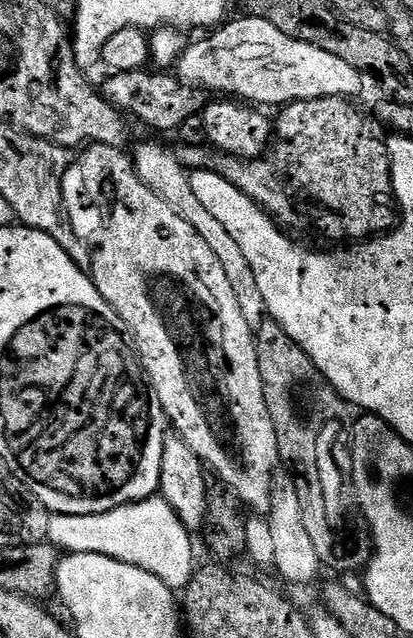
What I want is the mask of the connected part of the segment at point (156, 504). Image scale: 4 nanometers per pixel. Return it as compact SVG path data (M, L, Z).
M161 497L142 499L138 503L126 503L122 507L112 509L108 513L99 515L56 515L51 514L48 525L47 540L53 546L66 553L79 551L80 553L96 553L107 555L116 561L124 561L128 565L136 565L164 581L172 589L184 589L190 584L190 578L196 570L194 563L194 543L191 532L176 517L172 505L168 505Z

